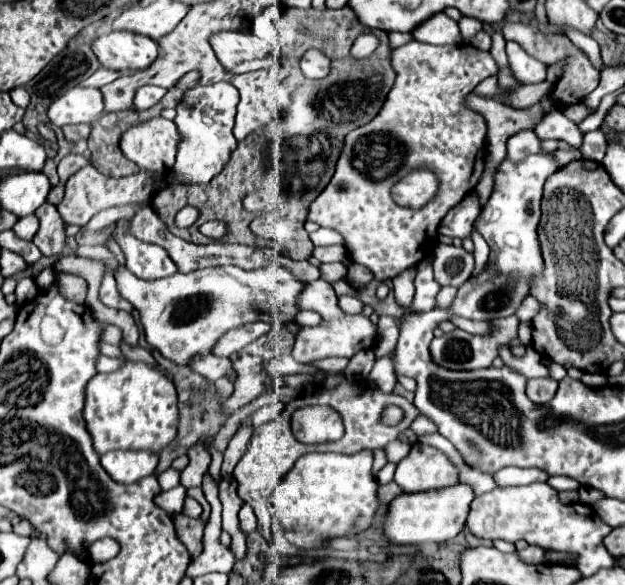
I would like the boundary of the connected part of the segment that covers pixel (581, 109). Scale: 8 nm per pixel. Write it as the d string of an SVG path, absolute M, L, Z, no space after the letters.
M579 102L579 104L575 104L575 106L567 106L567 108L563 108L563 112L567 114L567 118L571 118L573 122L581 122L583 118L587 118L590 114L594 113L596 109L589 109L583 102Z

